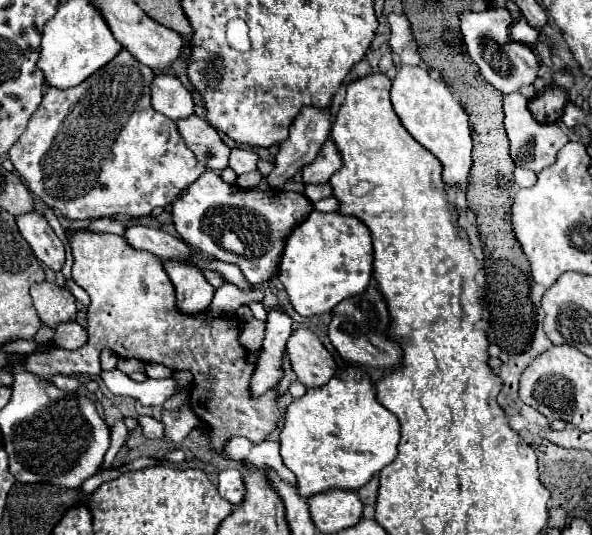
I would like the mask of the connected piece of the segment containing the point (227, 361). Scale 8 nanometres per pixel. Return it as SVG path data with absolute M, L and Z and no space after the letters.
M75 231L71 235L71 251L73 251L73 281L83 287L89 297L89 309L87 309L87 333L89 341L85 347L77 351L55 351L55 347L49 347L41 353L27 355L27 369L31 373L37 373L37 377L49 379L55 373L61 375L97 375L99 371L99 355L101 351L109 349L117 357L123 359L139 359L143 363L161 363L173 371L191 371L193 383L191 383L191 395L189 395L189 407L197 415L197 419L207 425L211 449L219 455L225 455L225 445L231 437L247 437L251 443L261 443L267 439L271 431L275 431L281 411L277 407L279 401L279 389L273 387L263 393L263 397L255 397L251 393L251 377L255 373L255 363L249 363L247 349L239 343L241 333L241 319L235 315L219 315L219 317L207 317L205 311L197 315L183 315L175 307L175 289L171 279L167 277L159 257L151 253L143 253L137 249L131 249L121 235L109 235L109 233L91 233L91 231Z

